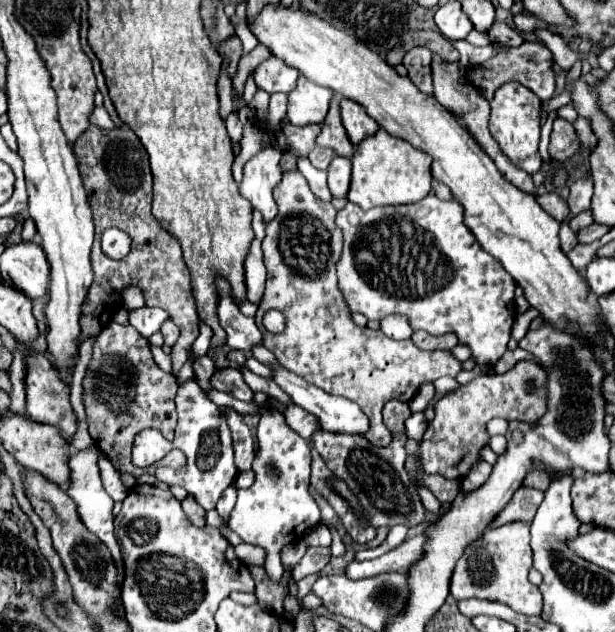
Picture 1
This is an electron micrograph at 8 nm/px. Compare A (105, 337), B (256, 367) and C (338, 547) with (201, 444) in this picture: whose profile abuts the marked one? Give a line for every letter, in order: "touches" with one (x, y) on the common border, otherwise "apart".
A: touches (176, 412)
B: apart
C: apart

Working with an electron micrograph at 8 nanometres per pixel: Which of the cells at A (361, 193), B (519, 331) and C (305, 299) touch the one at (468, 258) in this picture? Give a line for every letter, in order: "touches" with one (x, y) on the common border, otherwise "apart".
A: touches (387, 204)
B: touches (512, 325)
C: touches (337, 261)

